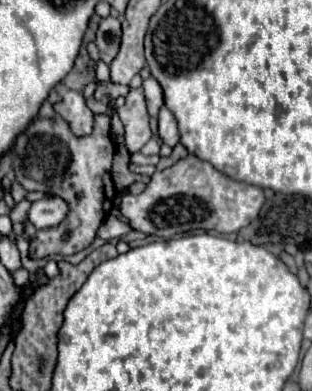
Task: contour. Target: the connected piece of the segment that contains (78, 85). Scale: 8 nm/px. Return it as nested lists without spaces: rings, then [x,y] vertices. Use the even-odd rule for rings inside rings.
[[[83,43],[81,51],[79,51],[79,57],[75,61],[75,67],[73,71],[63,79],[65,87],[67,89],[73,89],[73,91],[83,91],[89,83],[95,81],[95,67],[91,67],[91,57],[87,53],[87,45]]]

